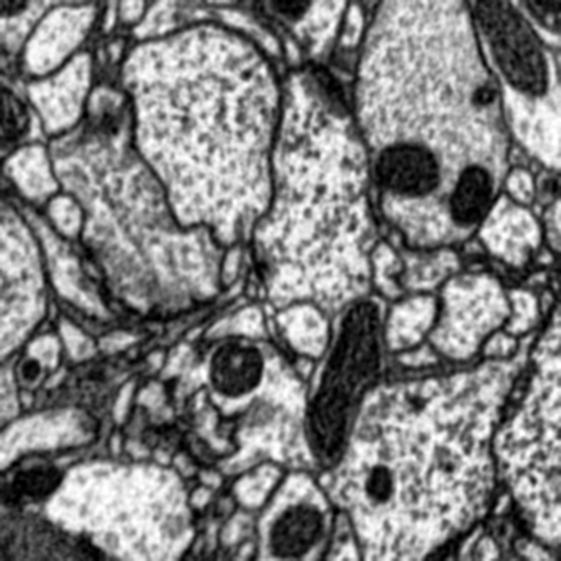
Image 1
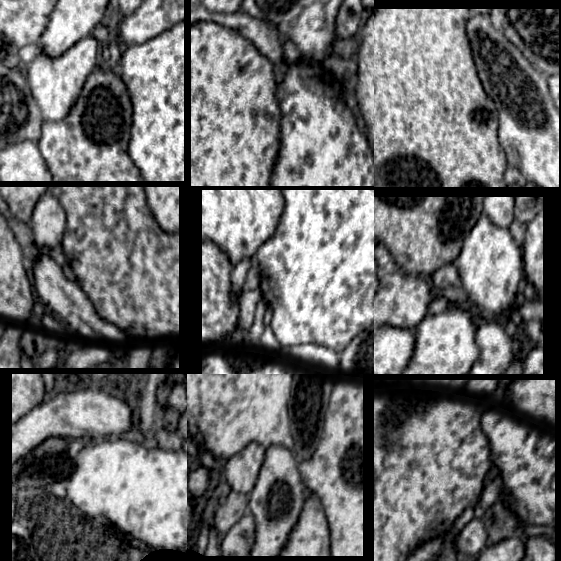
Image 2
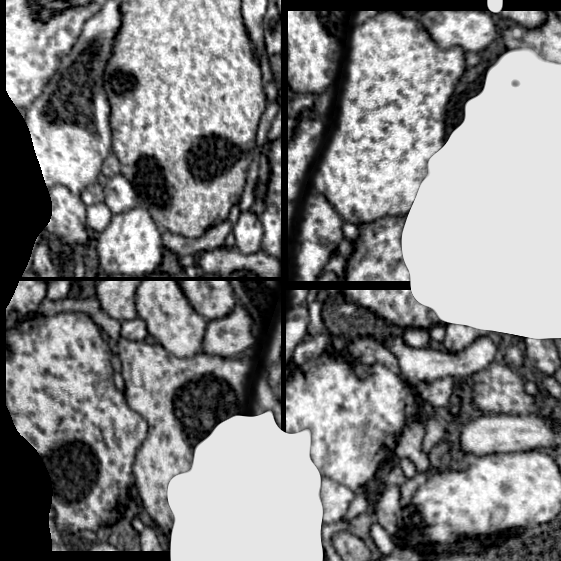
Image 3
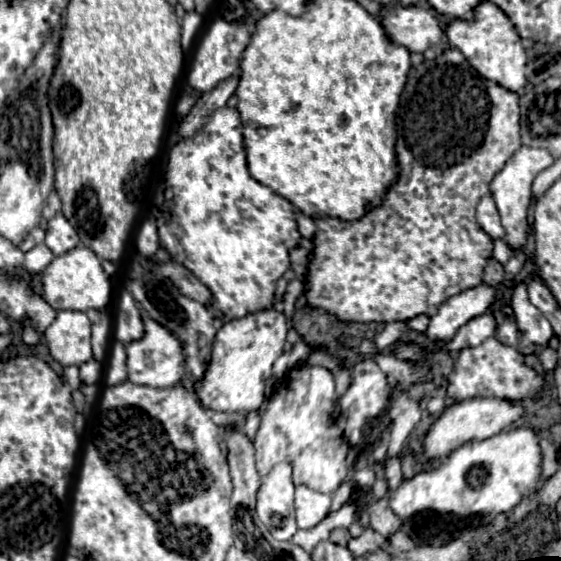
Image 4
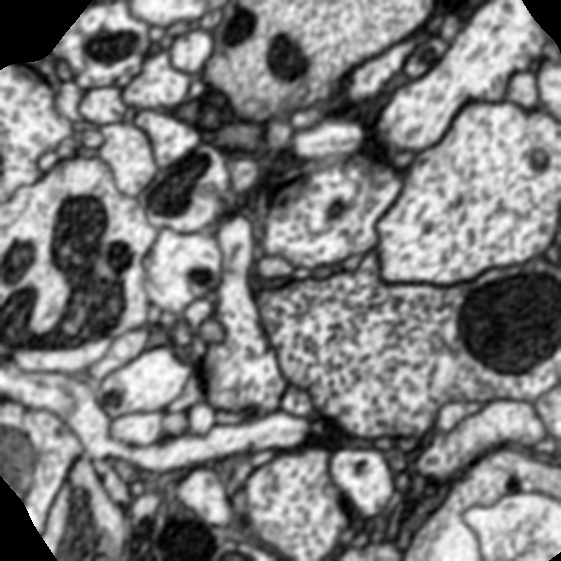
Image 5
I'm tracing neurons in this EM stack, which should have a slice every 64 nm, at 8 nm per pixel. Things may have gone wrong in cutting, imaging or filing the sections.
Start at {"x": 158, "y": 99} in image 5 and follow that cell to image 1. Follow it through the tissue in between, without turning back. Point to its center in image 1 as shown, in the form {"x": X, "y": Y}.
{"x": 511, "y": 233}

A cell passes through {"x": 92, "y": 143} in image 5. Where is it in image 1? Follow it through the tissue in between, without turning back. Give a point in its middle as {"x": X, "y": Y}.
{"x": 501, "y": 345}

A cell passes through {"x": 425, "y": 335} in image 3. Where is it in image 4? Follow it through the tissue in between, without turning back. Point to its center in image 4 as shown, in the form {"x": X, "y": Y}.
{"x": 394, "y": 330}

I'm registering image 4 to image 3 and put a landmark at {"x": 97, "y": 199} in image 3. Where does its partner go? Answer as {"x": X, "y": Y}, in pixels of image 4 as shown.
{"x": 37, "y": 240}

